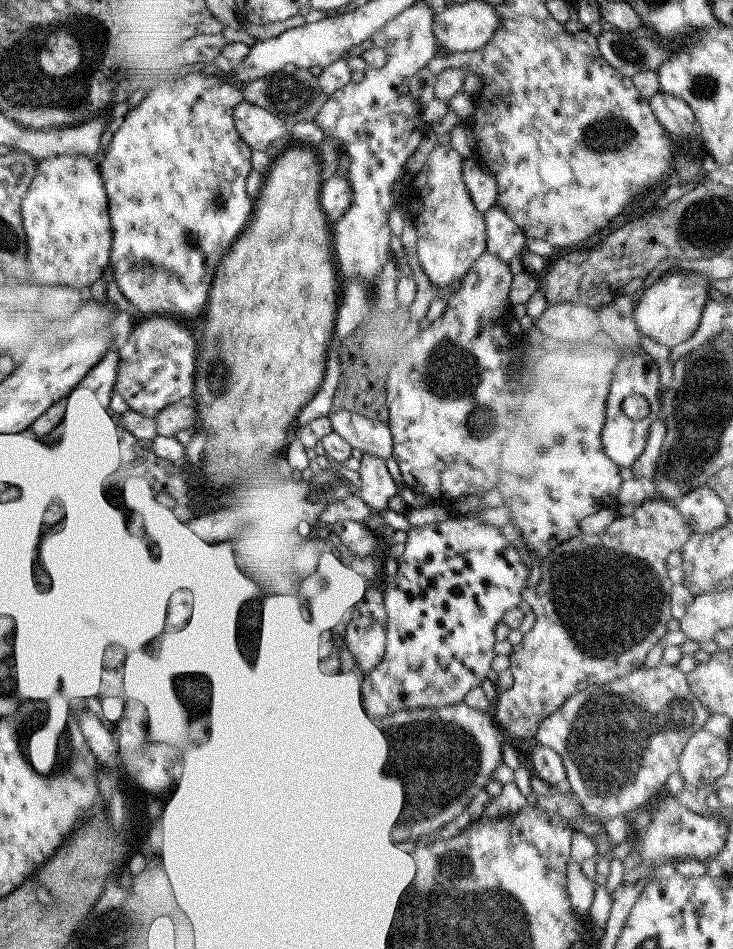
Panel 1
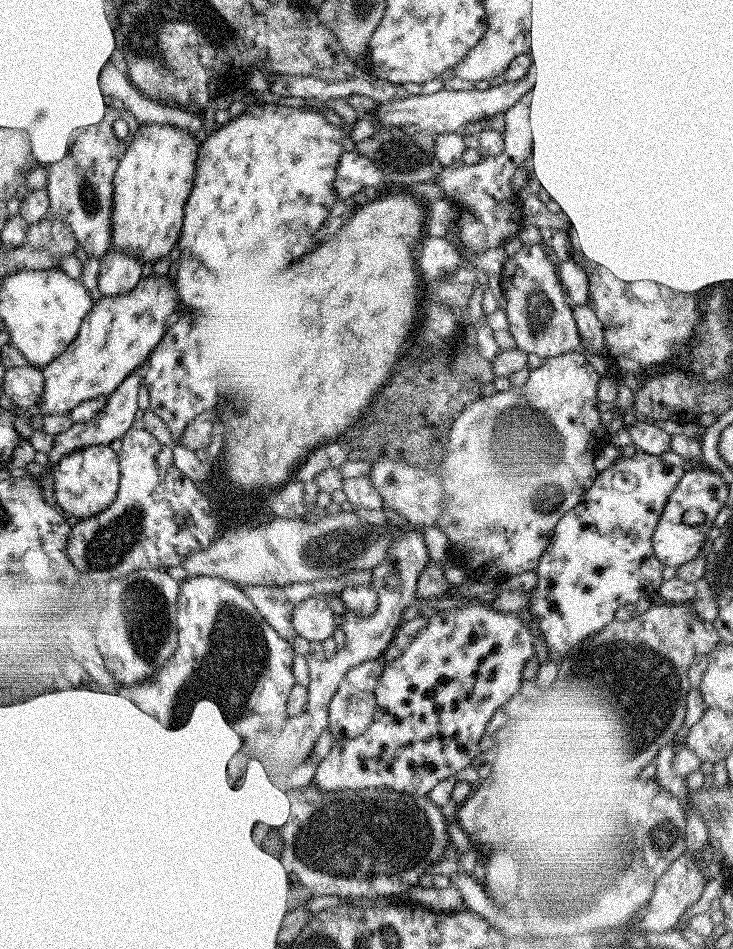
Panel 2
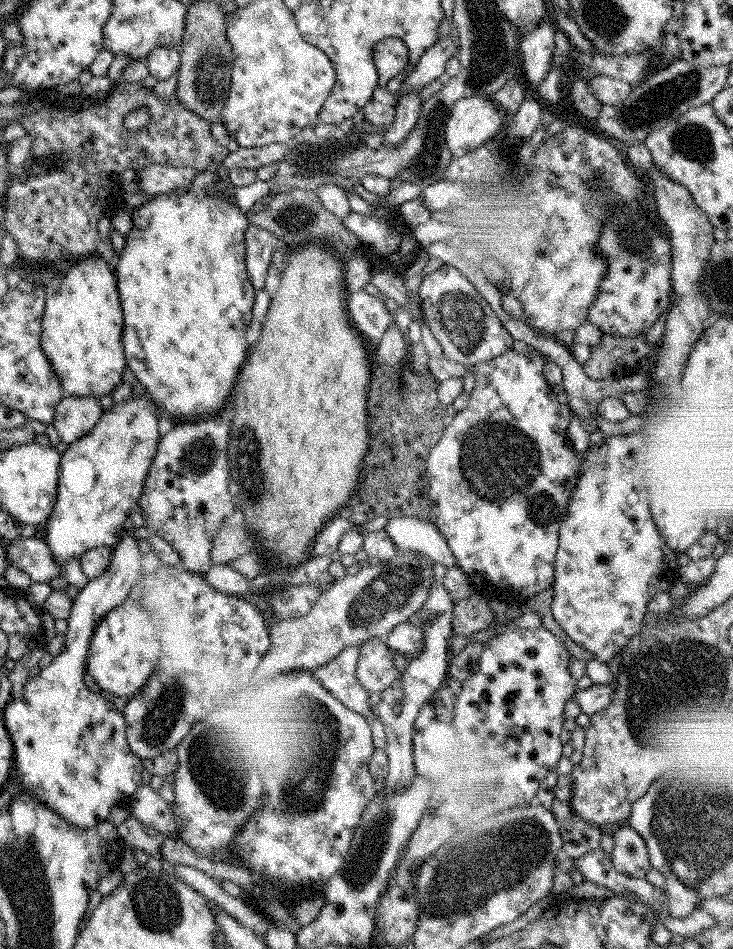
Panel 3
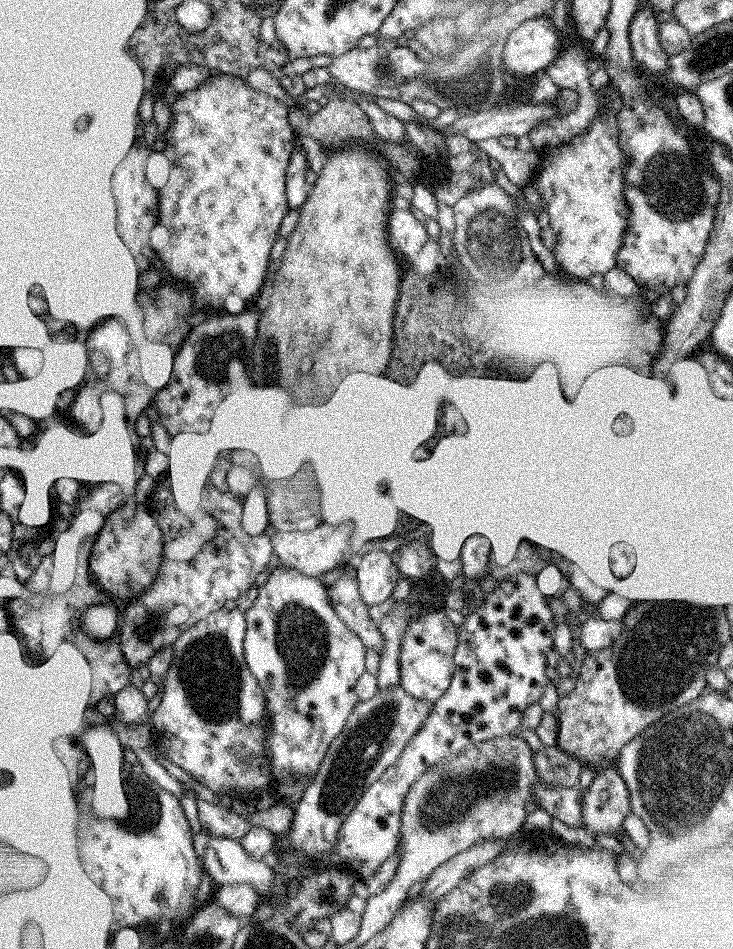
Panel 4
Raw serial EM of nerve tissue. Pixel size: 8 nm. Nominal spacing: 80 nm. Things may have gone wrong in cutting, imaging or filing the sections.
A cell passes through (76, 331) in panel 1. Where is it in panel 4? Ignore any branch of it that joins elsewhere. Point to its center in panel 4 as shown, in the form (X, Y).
(124, 364)

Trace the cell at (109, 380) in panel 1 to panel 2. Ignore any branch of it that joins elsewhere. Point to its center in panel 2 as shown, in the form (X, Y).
(117, 417)

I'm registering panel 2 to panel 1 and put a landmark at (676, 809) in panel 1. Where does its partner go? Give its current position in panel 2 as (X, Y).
(636, 930)

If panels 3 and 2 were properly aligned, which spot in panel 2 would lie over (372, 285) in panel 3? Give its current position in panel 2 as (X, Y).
(462, 240)

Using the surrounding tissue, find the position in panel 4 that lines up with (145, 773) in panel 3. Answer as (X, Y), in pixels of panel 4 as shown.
(132, 668)

